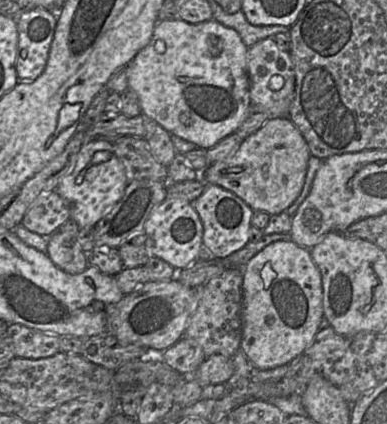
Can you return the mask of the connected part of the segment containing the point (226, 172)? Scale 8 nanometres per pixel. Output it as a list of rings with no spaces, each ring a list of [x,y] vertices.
[[[269,118],[224,160],[201,172],[206,184],[218,185],[240,197],[253,210],[269,215],[285,211],[300,195],[311,154],[302,134],[288,118]]]

